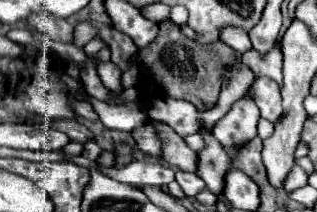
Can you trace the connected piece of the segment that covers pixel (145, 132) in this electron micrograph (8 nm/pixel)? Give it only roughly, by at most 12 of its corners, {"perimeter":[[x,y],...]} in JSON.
{"perimeter":[[152,125],[132,131],[138,149],[160,157],[162,141]]}

